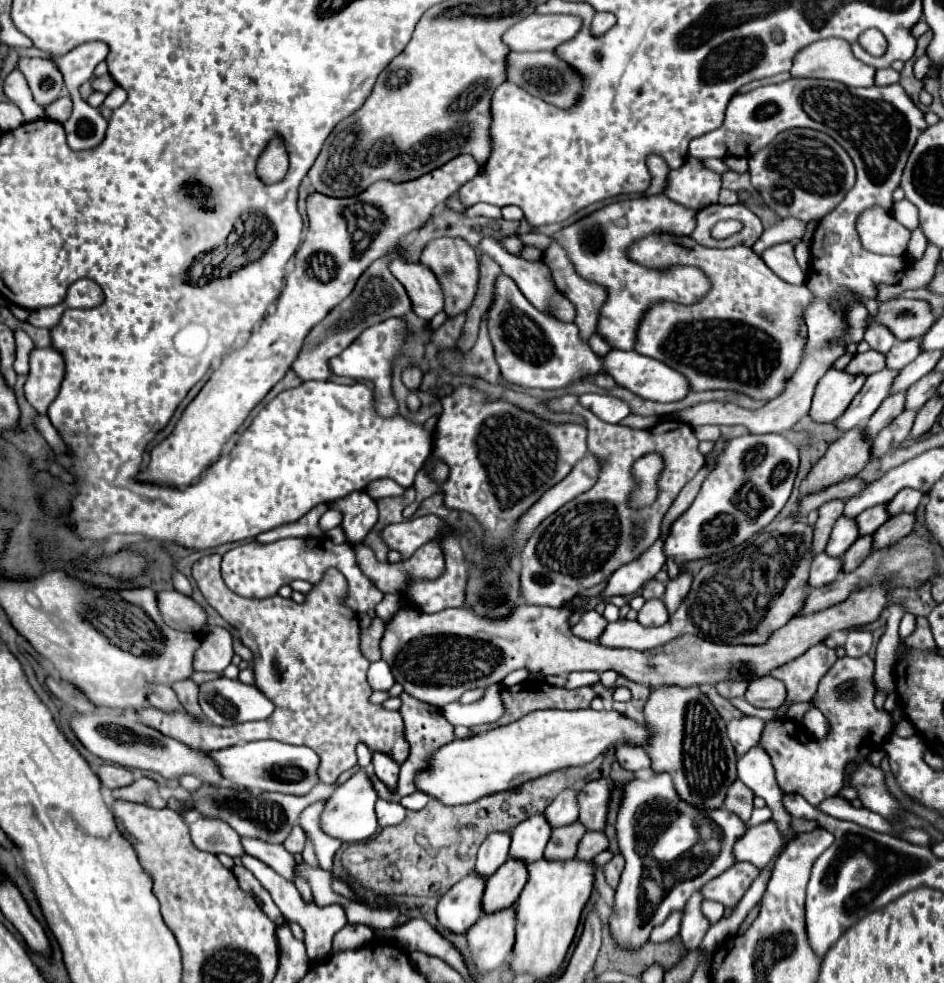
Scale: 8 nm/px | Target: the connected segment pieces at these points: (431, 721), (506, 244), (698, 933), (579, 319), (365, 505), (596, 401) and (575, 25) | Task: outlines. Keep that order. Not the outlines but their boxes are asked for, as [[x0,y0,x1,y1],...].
[[372,693,454,801],[502,235,524,255],[680,891,710,951],[542,243,608,341],[330,491,378,543],[580,393,630,423],[504,15,582,52]]

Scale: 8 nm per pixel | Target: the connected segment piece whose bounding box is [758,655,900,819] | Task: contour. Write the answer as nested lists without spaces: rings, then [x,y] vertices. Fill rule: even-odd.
[[[868,655],[858,657],[858,659],[844,657],[844,659],[838,659],[830,667],[830,671],[820,679],[818,691],[810,699],[810,703],[816,709],[820,709],[824,717],[828,719],[830,731],[826,733],[826,737],[822,739],[812,737],[798,721],[790,721],[790,719],[766,723],[758,745],[770,755],[772,767],[776,771],[776,781],[782,793],[798,793],[808,803],[818,805],[845,787],[845,769],[848,763],[854,763],[857,770],[848,780],[848,786],[858,791],[858,799],[862,807],[886,819],[900,813],[898,801],[886,791],[882,771],[879,767],[868,763],[868,751],[882,747],[894,729],[892,715],[886,709],[876,709],[876,705],[872,703],[874,691],[876,691],[874,689],[874,661]],[[844,683],[850,683],[846,691],[854,693],[852,699],[844,699],[846,691],[838,689]]]

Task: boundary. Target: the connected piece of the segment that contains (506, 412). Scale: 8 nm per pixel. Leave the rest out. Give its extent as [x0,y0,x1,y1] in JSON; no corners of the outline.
[416,385,588,547]

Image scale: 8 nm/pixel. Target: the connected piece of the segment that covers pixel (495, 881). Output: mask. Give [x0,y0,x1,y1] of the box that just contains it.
[484,859,528,913]

